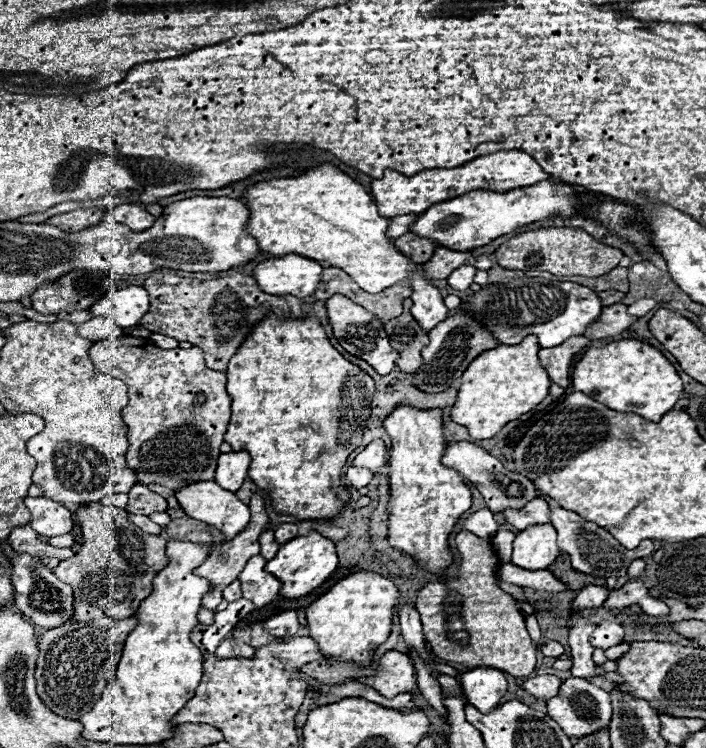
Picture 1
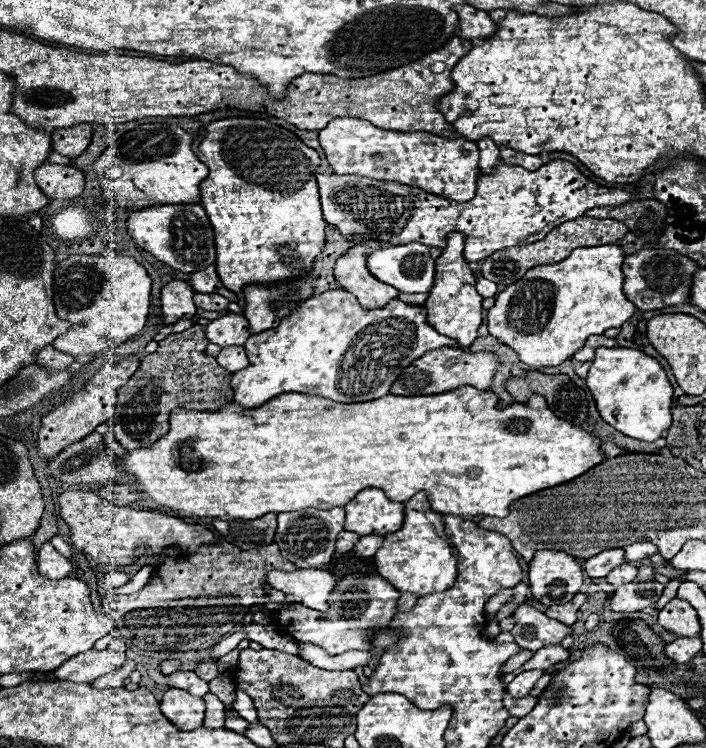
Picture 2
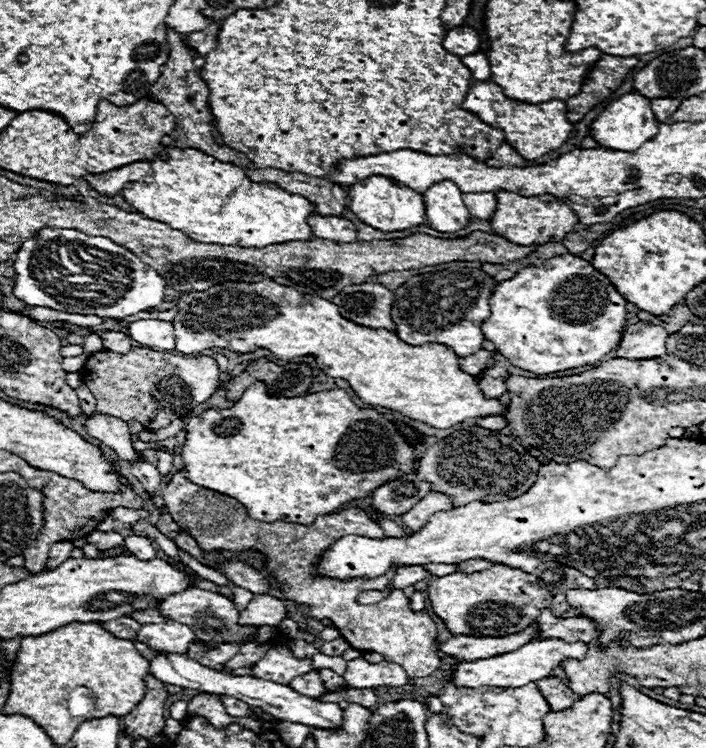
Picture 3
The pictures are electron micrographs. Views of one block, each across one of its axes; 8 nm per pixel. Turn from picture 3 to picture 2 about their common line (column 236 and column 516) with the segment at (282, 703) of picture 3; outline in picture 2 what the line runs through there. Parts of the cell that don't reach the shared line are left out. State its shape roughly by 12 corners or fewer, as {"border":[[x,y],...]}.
{"border":[[526,670],[508,684],[512,698],[530,694],[542,670]]}

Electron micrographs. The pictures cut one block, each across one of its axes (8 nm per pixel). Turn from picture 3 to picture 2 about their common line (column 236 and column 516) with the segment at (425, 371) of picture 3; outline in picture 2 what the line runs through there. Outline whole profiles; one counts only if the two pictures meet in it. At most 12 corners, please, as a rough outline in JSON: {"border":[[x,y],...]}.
{"border":[[620,246],[576,248],[496,296],[490,334],[532,368],[620,328]]}

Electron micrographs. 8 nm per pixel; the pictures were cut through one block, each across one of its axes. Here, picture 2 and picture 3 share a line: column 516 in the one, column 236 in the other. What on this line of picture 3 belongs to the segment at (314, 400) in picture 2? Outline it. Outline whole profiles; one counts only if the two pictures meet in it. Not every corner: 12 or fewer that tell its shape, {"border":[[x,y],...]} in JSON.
{"border":[[336,388],[186,424],[188,480],[310,526],[414,472]]}

